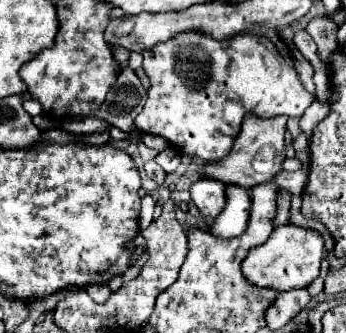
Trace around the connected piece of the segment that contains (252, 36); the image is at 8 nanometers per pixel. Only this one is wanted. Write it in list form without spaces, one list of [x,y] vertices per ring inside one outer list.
[[[271,28],[244,29],[243,32],[229,37],[229,41],[217,41],[205,37],[205,33],[179,33],[153,49],[145,49],[143,69],[151,81],[151,89],[147,91],[147,103],[137,115],[135,127],[143,133],[161,135],[191,157],[215,161],[229,153],[247,113],[263,119],[277,115],[301,117],[315,97],[301,85],[287,43]]]

